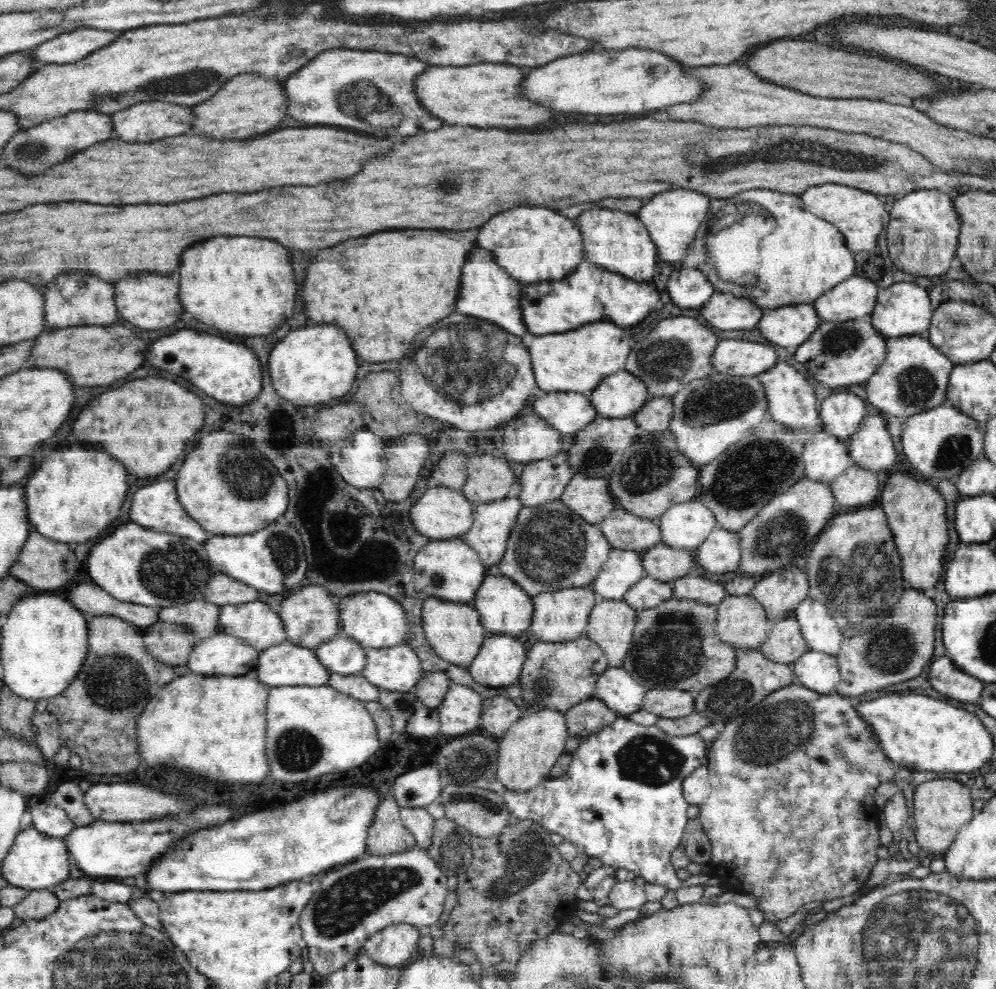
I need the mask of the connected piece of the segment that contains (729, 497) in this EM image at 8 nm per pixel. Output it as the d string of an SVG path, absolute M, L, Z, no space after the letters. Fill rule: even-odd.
M770 419L764 420L754 427L752 436L738 440L730 450L726 450L718 460L708 462L697 474L696 499L704 503L708 510L716 517L717 527L730 532L740 532L753 517L760 512L760 508L796 482L804 478L805 464L803 461L803 443L798 433L792 432L788 426Z

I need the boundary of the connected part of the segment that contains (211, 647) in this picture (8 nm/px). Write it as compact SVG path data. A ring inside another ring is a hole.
M219 631L197 641L187 666L194 674L242 676L254 671L258 656L259 651L248 643Z

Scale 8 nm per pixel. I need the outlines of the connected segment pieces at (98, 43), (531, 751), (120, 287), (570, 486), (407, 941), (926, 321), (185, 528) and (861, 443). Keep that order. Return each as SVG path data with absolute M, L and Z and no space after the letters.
M92 27L78 29L55 36L38 47L31 48L36 68L51 64L68 64L79 61L88 53L96 52L121 33L118 30L100 30Z
M544 709L523 714L512 723L504 736L497 739L497 780L505 790L516 793L530 791L531 788L539 786L550 778L552 768L566 752L566 738L569 736L565 716L560 711Z
M140 274L138 278L124 278L116 282L114 288L120 316L130 320L136 327L158 330L164 326L172 326L184 314L184 308L180 308L180 300L176 300L176 280L172 276Z
M574 475L561 494L564 507L572 509L589 523L601 523L614 510L614 496L605 478Z
M404 924L386 927L368 938L362 950L380 966L404 968L418 956L418 931L419 928Z
M925 282L896 283L888 289L880 290L874 312L871 315L873 328L884 338L902 338L906 335L925 335L933 316L930 308L929 289Z
M160 480L160 482L152 482L140 488L135 492L134 502L132 502L132 510L130 510L130 518L134 523L153 531L165 532L168 534L180 534L180 536L188 536L196 542L204 542L208 540L209 532L204 532L204 528L200 528L180 506L178 496L176 496L176 482L174 480Z
M869 414L860 424L860 428L856 434L853 434L846 441L850 458L853 463L864 470L872 472L886 472L896 462L896 450L894 449L894 442L890 436L890 432L886 427L887 422L883 416L878 414Z

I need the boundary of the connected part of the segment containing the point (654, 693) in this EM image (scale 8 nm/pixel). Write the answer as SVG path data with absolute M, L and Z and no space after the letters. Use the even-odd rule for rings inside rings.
M660 687L647 690L643 709L658 717L675 719L695 712L695 698L688 691Z

